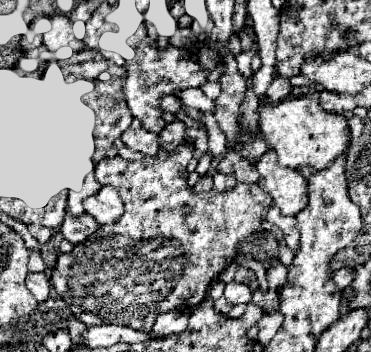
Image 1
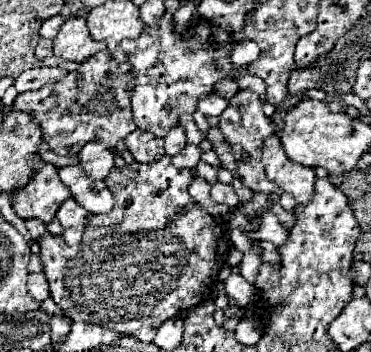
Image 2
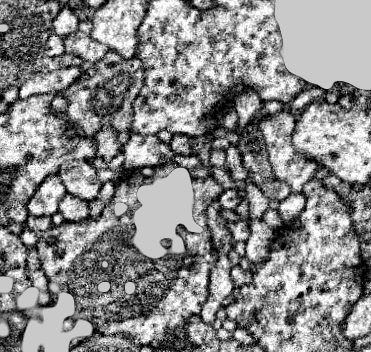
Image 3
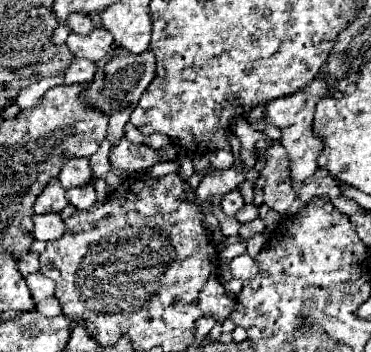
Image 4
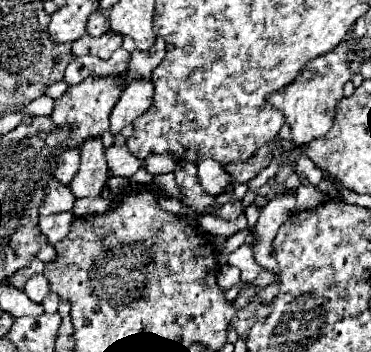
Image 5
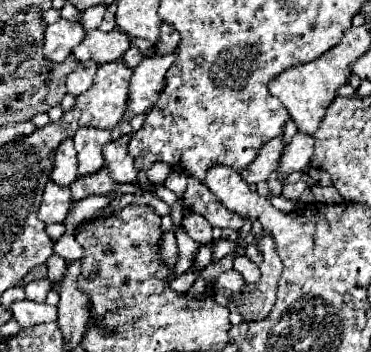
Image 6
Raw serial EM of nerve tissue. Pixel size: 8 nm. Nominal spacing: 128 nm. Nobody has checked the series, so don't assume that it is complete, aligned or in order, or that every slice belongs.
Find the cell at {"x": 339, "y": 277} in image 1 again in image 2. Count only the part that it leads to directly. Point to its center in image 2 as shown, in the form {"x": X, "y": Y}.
{"x": 360, "y": 272}

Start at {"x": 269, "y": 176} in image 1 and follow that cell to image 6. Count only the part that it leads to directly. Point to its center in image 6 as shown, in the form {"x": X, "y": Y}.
{"x": 306, "y": 91}

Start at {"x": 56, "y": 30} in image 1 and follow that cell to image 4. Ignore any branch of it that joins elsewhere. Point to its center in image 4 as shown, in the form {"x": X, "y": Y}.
{"x": 96, "y": 46}

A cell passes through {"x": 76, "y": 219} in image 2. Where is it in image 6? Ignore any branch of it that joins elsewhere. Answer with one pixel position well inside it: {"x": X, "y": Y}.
{"x": 89, "y": 143}

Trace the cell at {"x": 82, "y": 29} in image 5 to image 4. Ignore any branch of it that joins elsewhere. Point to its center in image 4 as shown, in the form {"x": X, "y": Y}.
{"x": 83, "y": 0}

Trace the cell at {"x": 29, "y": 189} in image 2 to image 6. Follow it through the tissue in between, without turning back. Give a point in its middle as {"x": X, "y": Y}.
{"x": 54, "y": 208}

